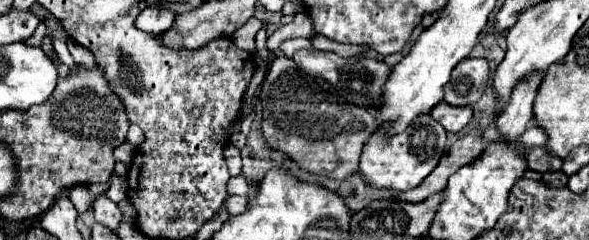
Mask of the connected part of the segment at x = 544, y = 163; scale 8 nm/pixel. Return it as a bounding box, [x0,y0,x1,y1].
[523,148,561,172]

